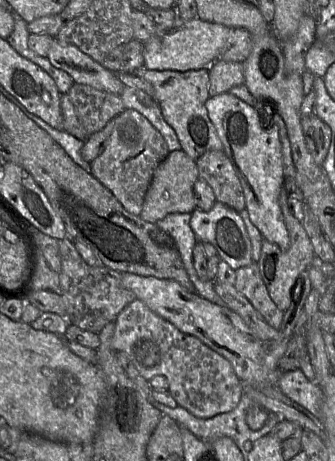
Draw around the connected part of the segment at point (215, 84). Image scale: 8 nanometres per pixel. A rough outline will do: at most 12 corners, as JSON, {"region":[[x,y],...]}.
{"region":[[215,60],[208,73],[210,96],[245,84],[244,65]]}

